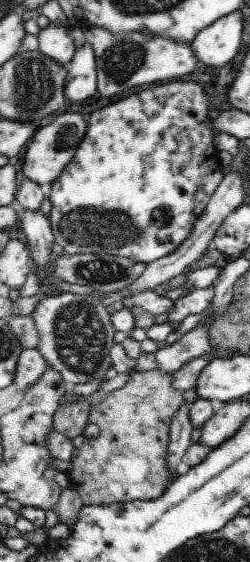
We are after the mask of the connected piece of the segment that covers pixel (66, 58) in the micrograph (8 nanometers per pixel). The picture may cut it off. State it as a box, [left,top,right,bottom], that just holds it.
[38,24,76,66]

